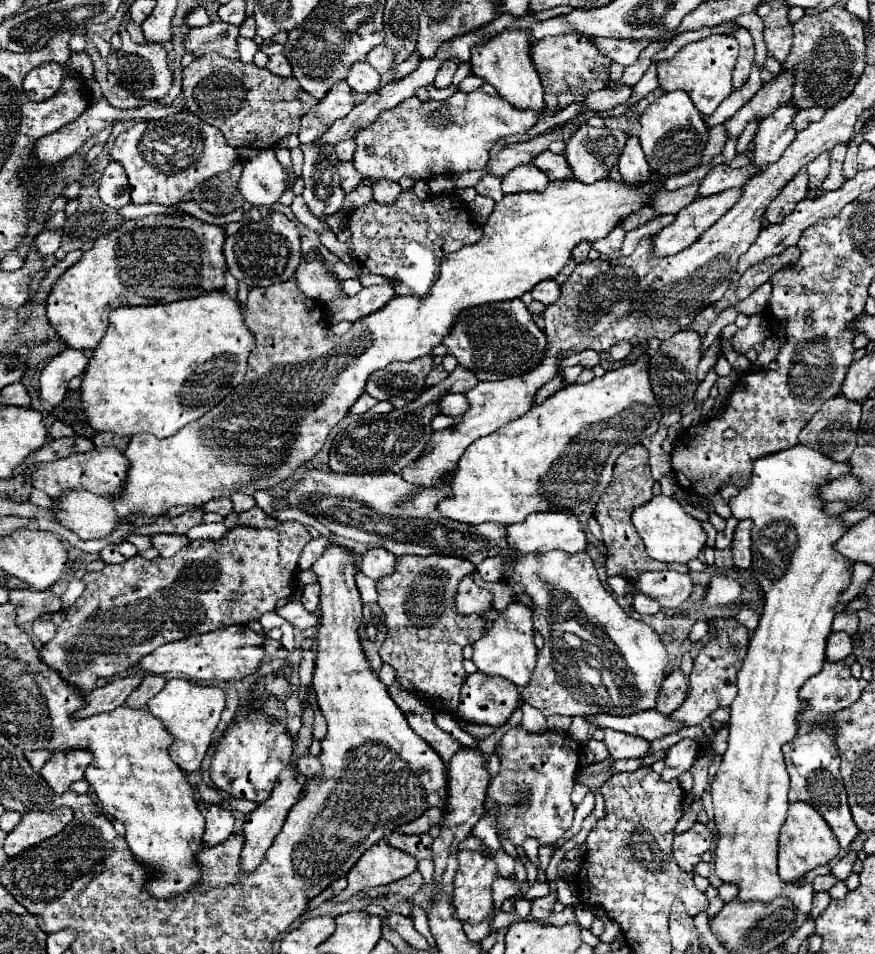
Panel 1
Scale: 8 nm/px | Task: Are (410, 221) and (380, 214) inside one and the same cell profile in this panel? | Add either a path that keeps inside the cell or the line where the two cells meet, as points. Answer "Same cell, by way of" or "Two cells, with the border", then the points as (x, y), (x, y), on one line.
Same cell, by way of (397, 217), (382, 218)

